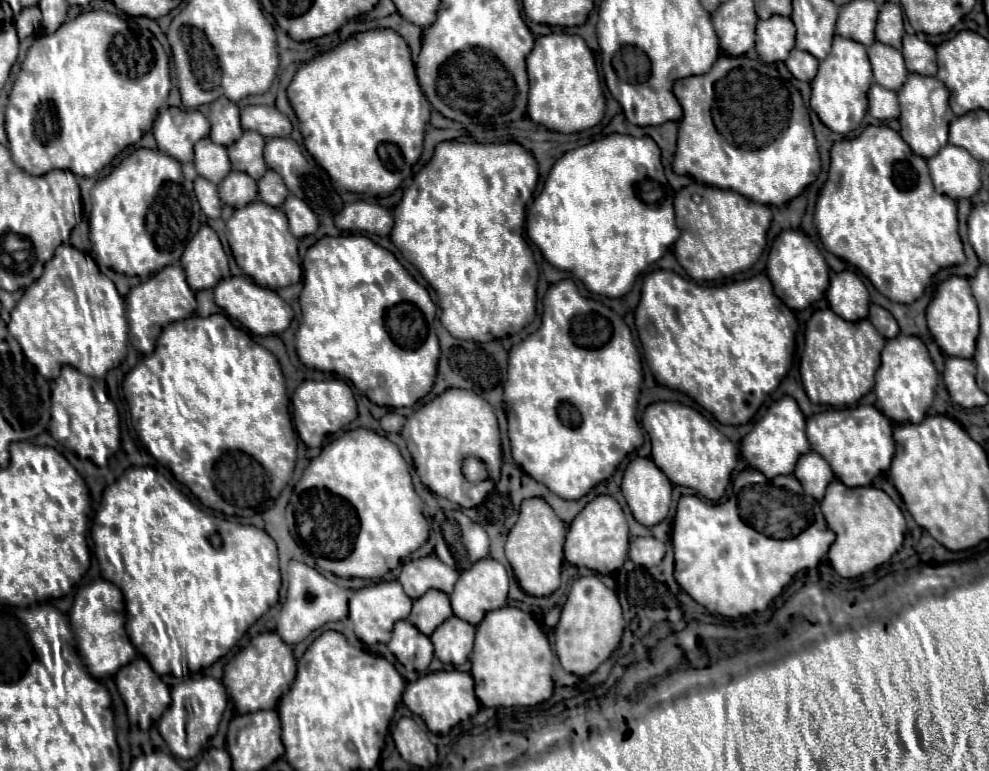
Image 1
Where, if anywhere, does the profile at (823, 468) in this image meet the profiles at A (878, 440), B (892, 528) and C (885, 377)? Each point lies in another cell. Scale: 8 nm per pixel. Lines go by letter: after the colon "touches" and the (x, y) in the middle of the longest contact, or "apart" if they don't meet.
A: touches (826, 461)
B: touches (826, 489)
C: apart

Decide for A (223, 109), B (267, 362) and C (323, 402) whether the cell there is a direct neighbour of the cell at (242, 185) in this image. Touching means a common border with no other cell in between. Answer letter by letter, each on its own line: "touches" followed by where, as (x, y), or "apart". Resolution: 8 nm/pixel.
A: apart
B: apart
C: apart

